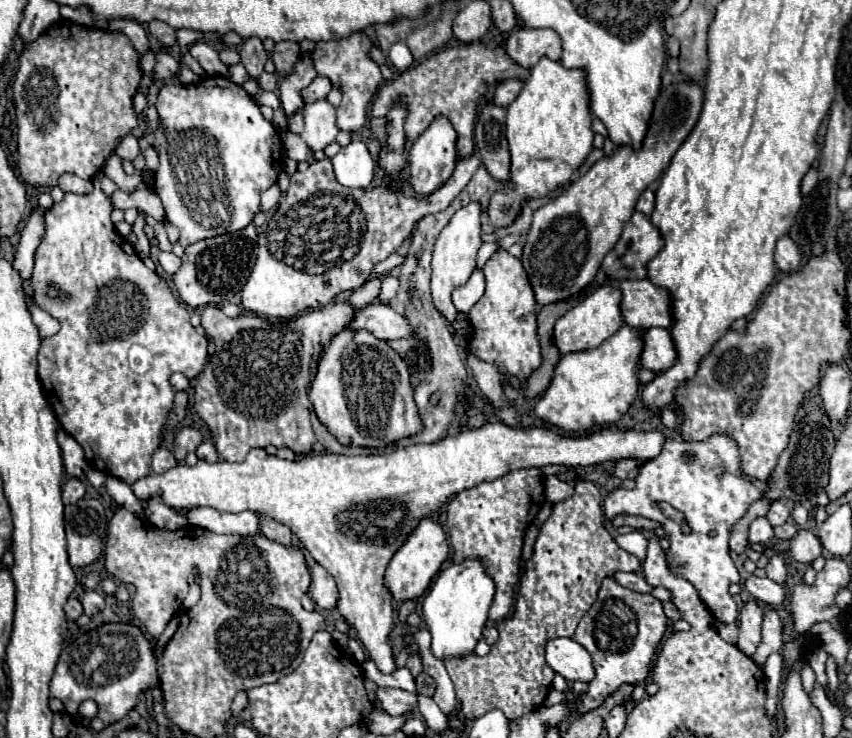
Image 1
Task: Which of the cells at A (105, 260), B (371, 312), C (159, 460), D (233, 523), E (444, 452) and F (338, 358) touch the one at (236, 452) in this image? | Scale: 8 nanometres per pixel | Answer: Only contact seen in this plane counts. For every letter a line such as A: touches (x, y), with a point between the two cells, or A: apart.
A: touches (203, 368)
B: touches (353, 319)
C: apart
D: apart
E: touches (244, 458)
F: touches (317, 365)

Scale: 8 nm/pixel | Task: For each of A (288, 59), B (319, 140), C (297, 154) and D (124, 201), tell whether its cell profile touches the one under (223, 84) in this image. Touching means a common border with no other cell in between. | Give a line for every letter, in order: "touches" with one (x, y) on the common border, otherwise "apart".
A: apart
B: apart
C: touches (282, 145)
D: touches (161, 203)

